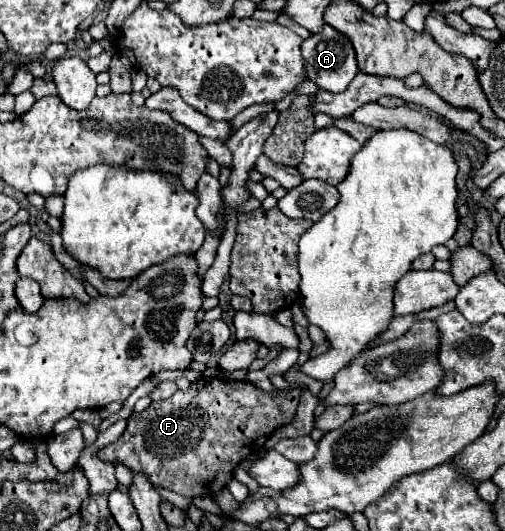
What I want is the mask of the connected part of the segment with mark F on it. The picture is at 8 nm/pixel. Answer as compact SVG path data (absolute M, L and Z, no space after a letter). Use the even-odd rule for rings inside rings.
M200 378L186 392L176 390L170 398L152 402L144 412L132 414L128 418L128 426L120 436L120 440L98 450L98 458L112 466L122 464L132 472L140 472L154 486L164 486L186 498L214 496L218 490L222 490L228 484L228 480L234 476L236 466L246 456L264 448L266 440L276 428L290 424L294 420L300 394L302 394L300 388L290 388L290 390L276 388L274 392L264 392L250 382Z

